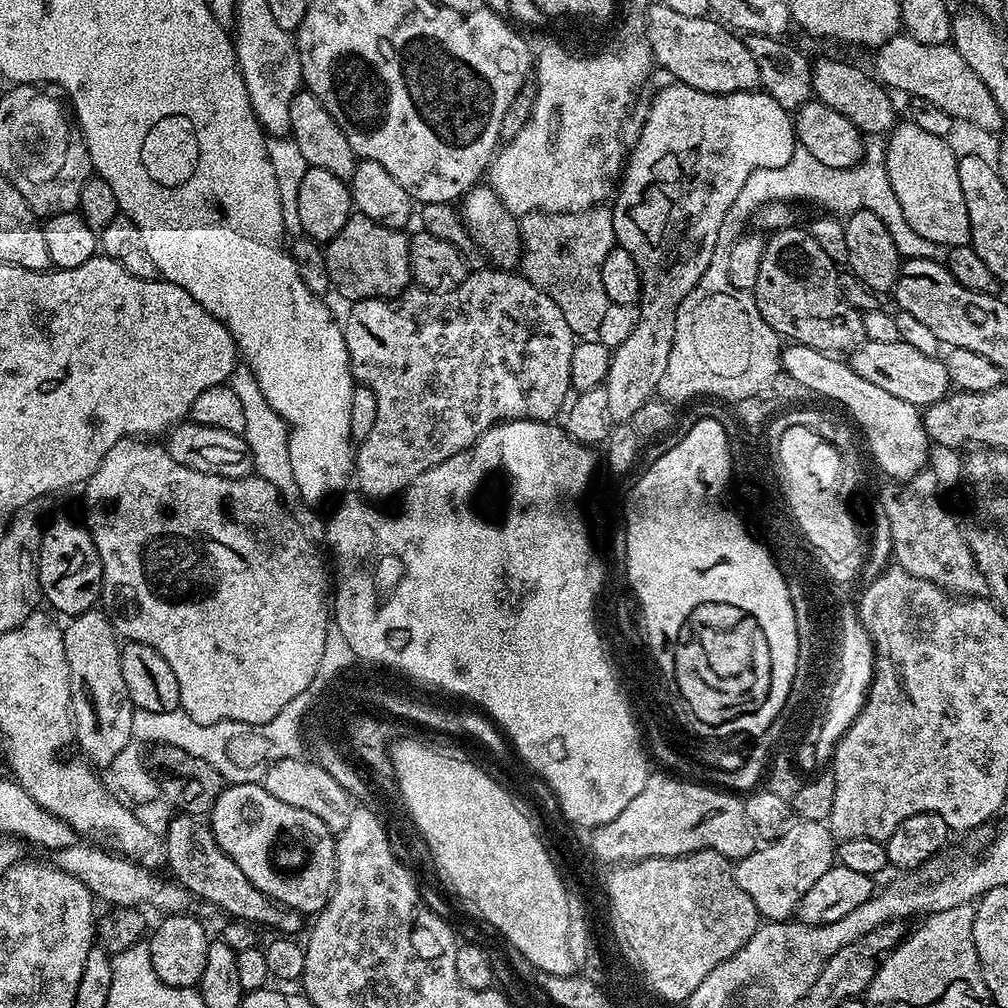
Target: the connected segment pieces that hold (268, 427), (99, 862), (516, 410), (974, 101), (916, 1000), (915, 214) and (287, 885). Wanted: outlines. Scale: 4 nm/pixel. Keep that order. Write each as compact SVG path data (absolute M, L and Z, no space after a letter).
M237 363L232 372L230 381L234 394L242 402L242 410L246 410L246 430L242 433L248 444L248 454L252 457L252 468L255 475L260 476L270 486L279 490L284 500L293 497L300 497L298 482L294 482L294 470L290 468L290 446L288 445L288 425L284 419L273 410L270 402L262 394L262 386L254 378L247 364Z
M77 842L65 848L55 849L54 864L55 867L82 881L97 901L105 900L108 906L118 908L153 908L164 916L182 916L191 909L188 907L194 903L193 897L182 885L176 883L175 879L167 875L159 876L159 871L146 868L115 851L107 852L104 848L95 848L92 844L95 843Z
M485 266L479 270L469 271L468 277L454 290L449 292L428 292L424 288L409 286L398 296L386 300L358 300L351 305L348 317L342 320L344 341L348 351L348 364L352 367L352 378L356 384L364 384L374 394L378 404L374 426L365 440L359 441L354 452L354 484L365 497L376 502L384 502L387 496L399 497L426 470L430 470L438 462L446 462L446 458L454 458L462 450L472 447L477 438L496 424L506 420L542 420L552 422L561 415L568 392L572 388L570 382L570 354L574 347L574 335L566 324L562 312L551 297L523 274L512 270L497 270Z
M897 34L887 44L881 44L875 56L875 79L889 89L897 88L908 98L926 98L926 102L934 102L934 106L946 110L946 114L957 121L965 120L984 132L996 132L1006 124L1006 118L994 102L986 82L966 66L966 58L962 58L951 43L923 44L906 34Z
M972 904L954 906L954 910L936 912L933 916L923 921L921 928L916 928L907 933L904 939L881 959L874 978L870 982L866 993L866 1000L872 1004L931 1004L944 995L954 982L963 980L965 982L975 981L978 976L978 965L976 963L976 947L974 946L974 914L975 907Z
M910 122L897 123L887 137L886 170L898 206L902 206L902 214L906 214L906 222L910 222L922 238L953 249L965 247L972 235L962 182L958 182L958 156L952 153L948 143L945 137L926 134L926 130Z
M260 782L228 784L214 802L210 827L220 849L271 900L277 900L282 906L301 914L319 914L328 904L328 895L336 880L336 836L333 829L327 828L322 818L314 818L310 810L302 810L282 802L282 798L274 798L274 794L270 794L270 790L266 790Z

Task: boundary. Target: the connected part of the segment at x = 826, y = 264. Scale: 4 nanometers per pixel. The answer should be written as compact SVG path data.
M803 227L781 228L767 237L754 295L764 321L785 341L805 344L815 352L848 354L859 348L866 339L863 315L844 303L840 295L837 265L830 258L826 258L826 254L822 254L822 246L818 246L818 242L814 242L814 238Z

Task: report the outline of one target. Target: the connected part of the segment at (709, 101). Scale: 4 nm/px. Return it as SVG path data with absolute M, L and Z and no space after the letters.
M668 82L653 98L648 117L636 136L636 145L633 143L627 153L610 206L615 243L631 254L640 271L640 313L630 338L626 338L626 342L622 342L610 356L606 381L609 417L616 418L623 408L634 413L657 395L664 364L670 362L670 346L674 346L676 311L682 298L686 298L702 274L706 274L706 266L710 266L726 210L734 206L738 190L746 186L752 171L786 166L797 147L793 117L763 90L719 96L716 92L703 92L679 82Z

